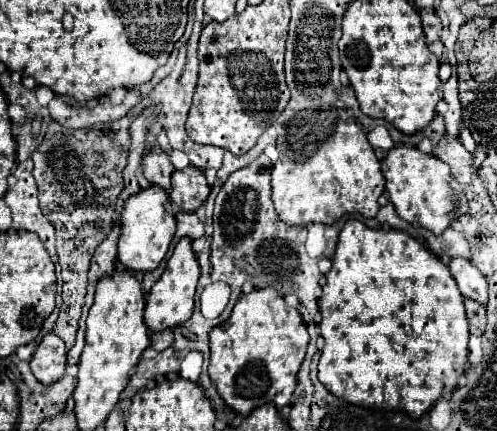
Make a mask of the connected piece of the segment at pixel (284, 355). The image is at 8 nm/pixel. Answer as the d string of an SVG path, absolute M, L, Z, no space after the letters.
M271 287L253 289L249 295L243 295L237 301L231 317L225 323L211 329L209 333L209 349L211 349L209 377L215 383L221 399L233 411L241 415L247 415L251 413L251 409L257 409L259 405L265 405L265 403L275 403L279 409L283 409L285 405L289 405L291 395L295 391L297 371L305 359L307 345L309 345L309 333L299 311L289 307L285 299Z

